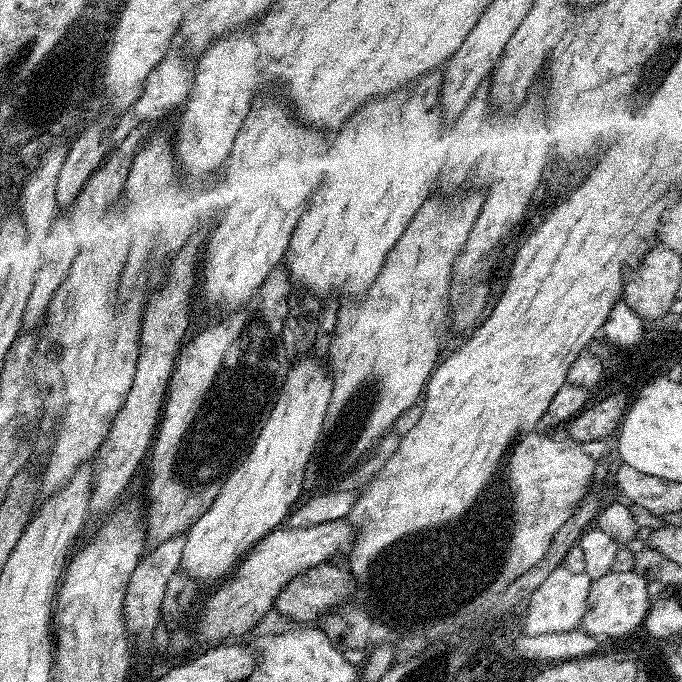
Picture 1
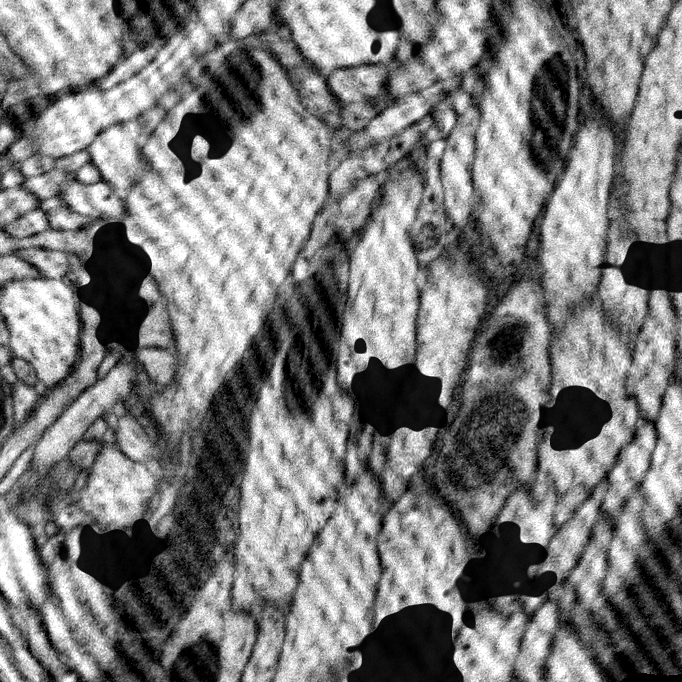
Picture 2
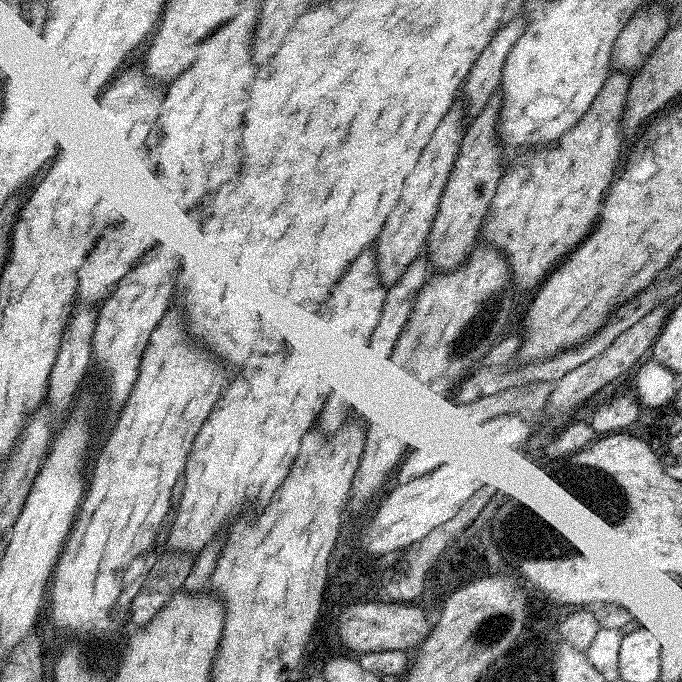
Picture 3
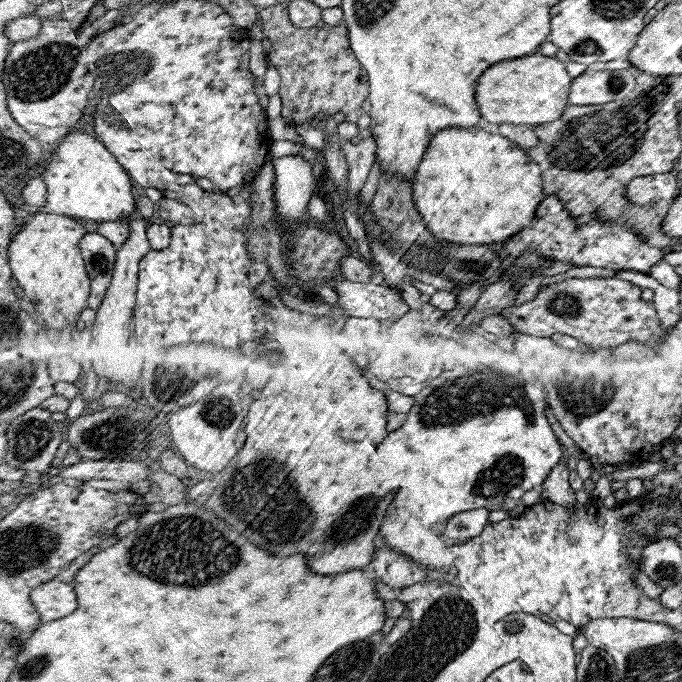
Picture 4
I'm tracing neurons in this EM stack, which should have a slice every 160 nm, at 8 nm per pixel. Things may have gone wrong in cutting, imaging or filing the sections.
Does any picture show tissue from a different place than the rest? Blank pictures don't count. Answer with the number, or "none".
4

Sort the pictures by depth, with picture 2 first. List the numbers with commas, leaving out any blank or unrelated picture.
2, 1, 3

